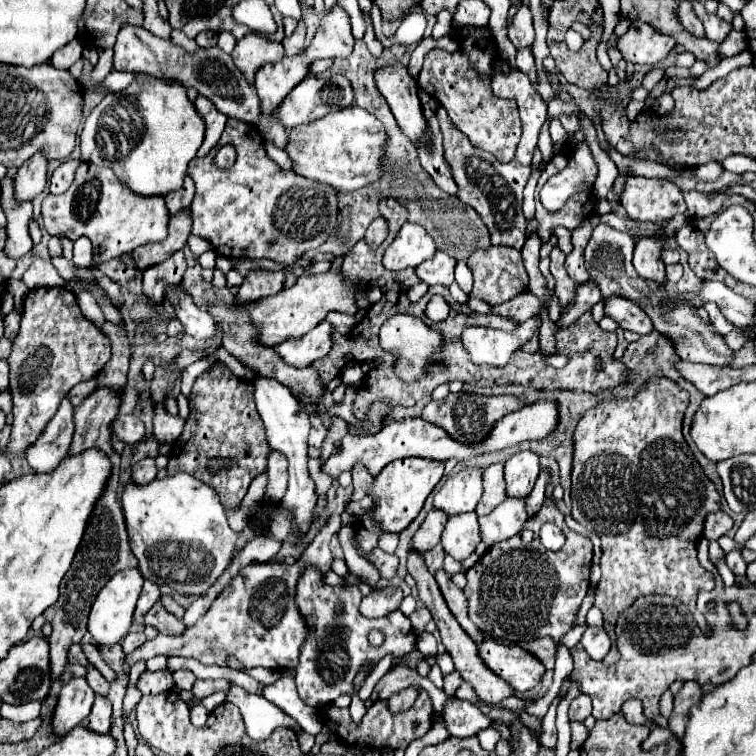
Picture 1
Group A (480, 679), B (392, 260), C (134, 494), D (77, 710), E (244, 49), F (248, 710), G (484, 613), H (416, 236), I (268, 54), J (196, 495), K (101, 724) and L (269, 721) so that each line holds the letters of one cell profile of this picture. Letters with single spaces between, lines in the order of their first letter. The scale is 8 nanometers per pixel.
A
B H
C J
D
E I
F L
G
K

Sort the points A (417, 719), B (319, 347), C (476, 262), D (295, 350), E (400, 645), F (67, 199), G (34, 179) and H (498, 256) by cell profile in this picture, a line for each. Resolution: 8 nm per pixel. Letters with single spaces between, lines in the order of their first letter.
A
B D
C H
E
F
G

